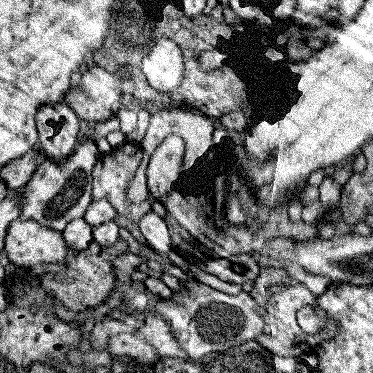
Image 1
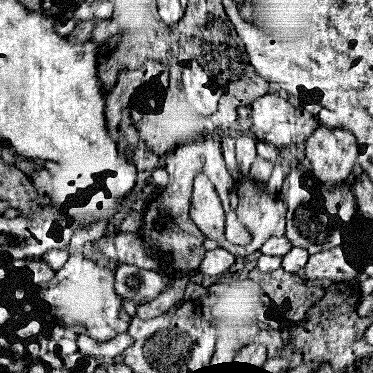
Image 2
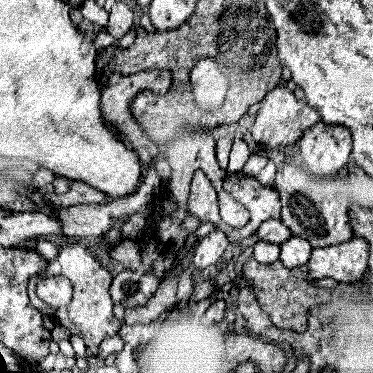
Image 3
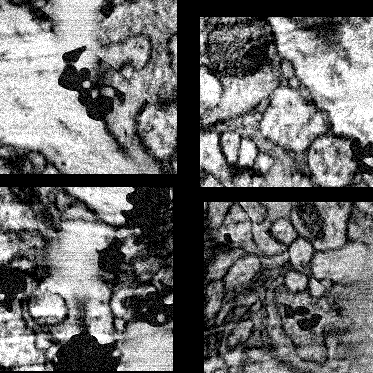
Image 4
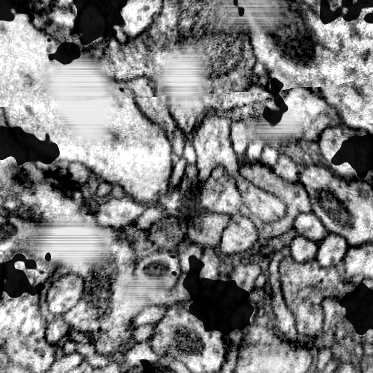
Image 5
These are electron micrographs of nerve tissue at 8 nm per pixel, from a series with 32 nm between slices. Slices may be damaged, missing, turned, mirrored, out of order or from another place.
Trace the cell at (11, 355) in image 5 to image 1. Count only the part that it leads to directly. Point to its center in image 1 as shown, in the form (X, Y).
(356, 351)

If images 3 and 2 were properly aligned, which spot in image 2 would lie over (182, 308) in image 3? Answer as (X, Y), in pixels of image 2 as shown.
(193, 302)

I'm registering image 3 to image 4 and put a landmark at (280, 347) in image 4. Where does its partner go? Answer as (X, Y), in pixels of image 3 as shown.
(256, 323)

